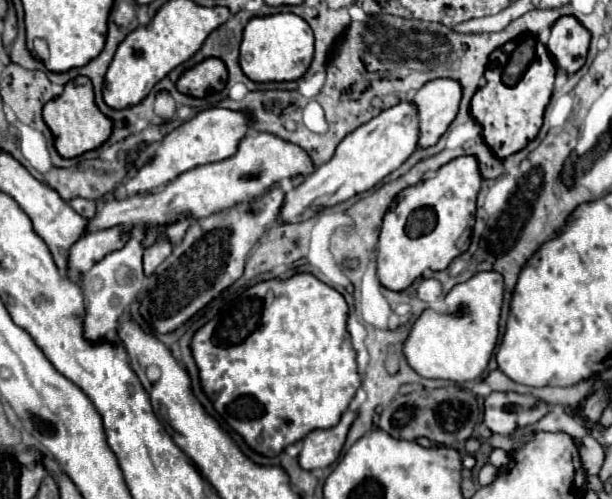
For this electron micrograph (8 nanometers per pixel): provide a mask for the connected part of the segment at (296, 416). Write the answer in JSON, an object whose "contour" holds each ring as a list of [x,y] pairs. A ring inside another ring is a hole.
{"contour":[[[297,273],[289,279],[267,279],[247,287],[195,331],[191,353],[199,369],[201,389],[211,397],[217,415],[239,433],[255,453],[275,457],[311,431],[331,429],[339,423],[341,413],[361,385],[345,327],[347,311],[349,307],[341,293],[311,273]]]}

